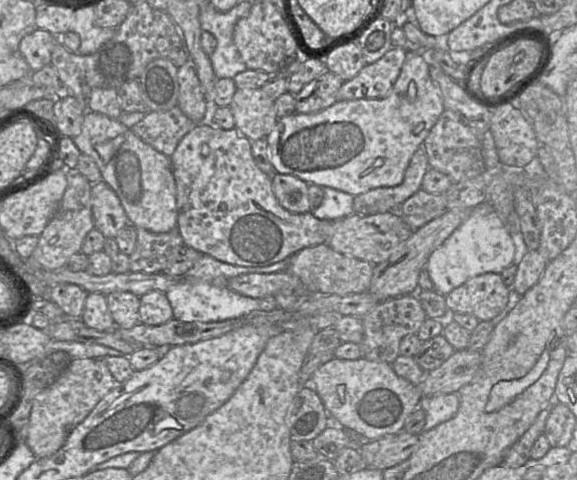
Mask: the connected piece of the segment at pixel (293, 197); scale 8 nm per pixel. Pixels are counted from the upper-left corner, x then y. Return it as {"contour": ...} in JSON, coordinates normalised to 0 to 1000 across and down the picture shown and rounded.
{"contour":[[[478,360],[471,369],[471,390],[484,425],[504,444],[541,442],[534,383],[508,367]]]}

